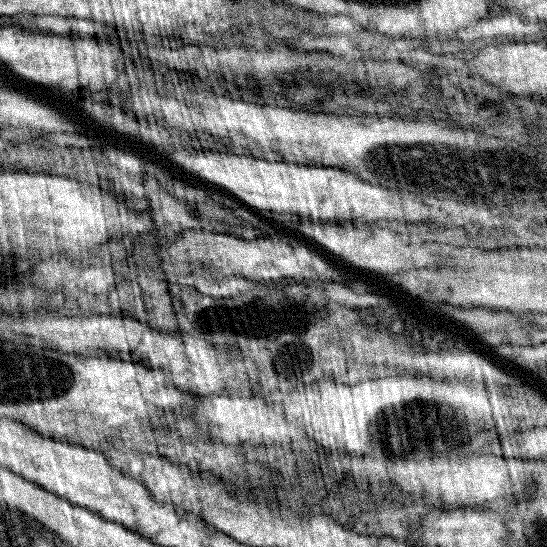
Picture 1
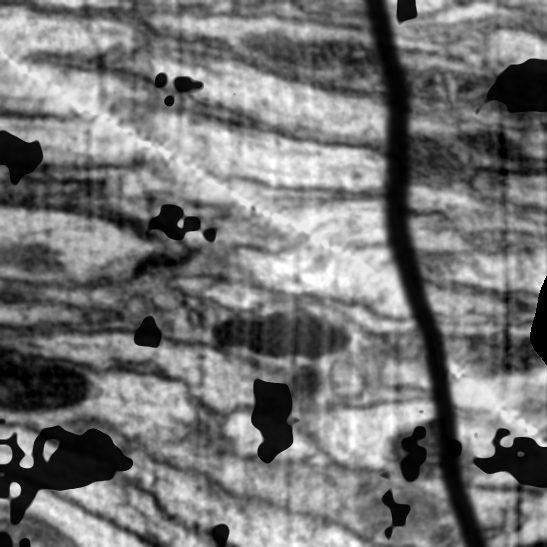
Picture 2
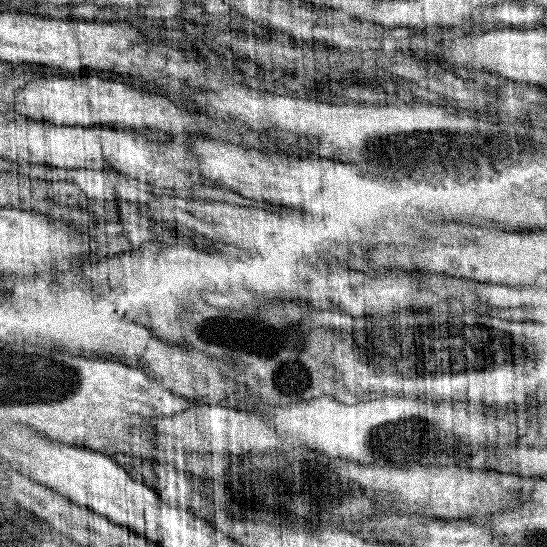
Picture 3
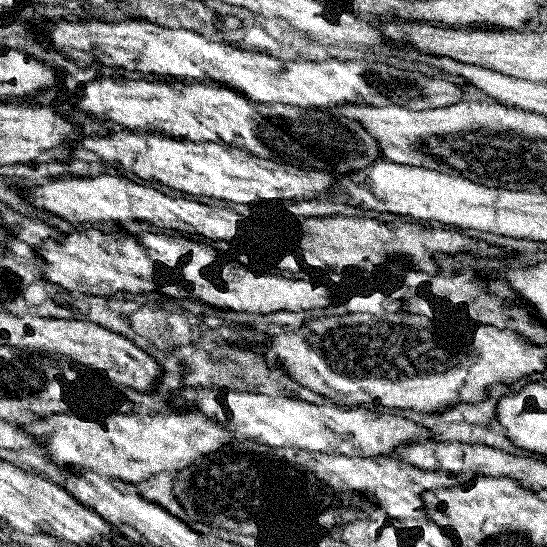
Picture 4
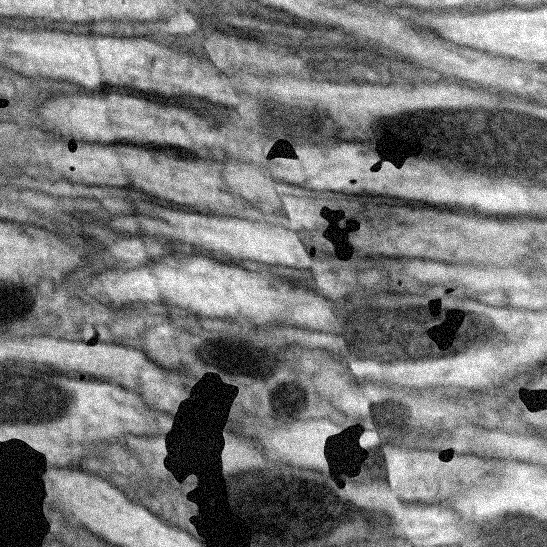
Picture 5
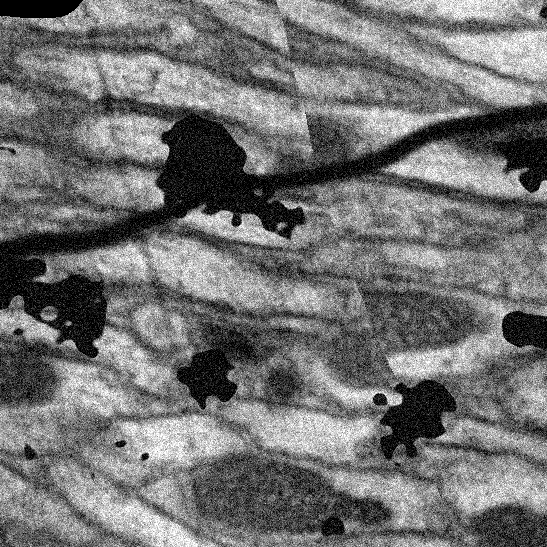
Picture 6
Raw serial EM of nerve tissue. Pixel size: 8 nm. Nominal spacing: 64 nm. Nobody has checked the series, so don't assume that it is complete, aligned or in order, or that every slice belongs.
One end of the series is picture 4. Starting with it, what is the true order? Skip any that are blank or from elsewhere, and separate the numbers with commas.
4, 6, 5, 3, 1, 2

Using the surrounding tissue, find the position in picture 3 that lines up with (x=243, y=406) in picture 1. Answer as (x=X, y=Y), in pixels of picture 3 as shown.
(x=246, y=418)

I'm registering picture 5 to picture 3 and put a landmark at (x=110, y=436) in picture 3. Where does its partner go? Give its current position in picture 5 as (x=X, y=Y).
(x=106, y=456)

